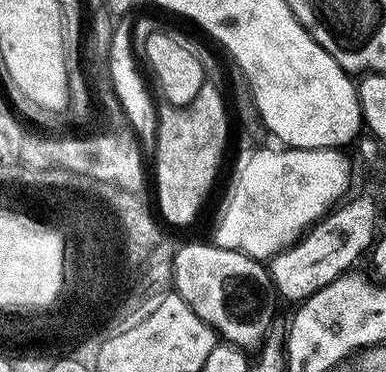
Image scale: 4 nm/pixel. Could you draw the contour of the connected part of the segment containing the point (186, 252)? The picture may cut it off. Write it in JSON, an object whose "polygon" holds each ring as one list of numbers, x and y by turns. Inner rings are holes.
{"polygon":[[215,243,184,245,176,253,172,273,176,276,175,292,193,309,199,319,204,320,216,332,217,337,245,351,251,351,255,345,256,349,265,344,265,338,273,330,276,321,274,319,278,297,274,292,272,276,261,262,238,251,222,250]]}

